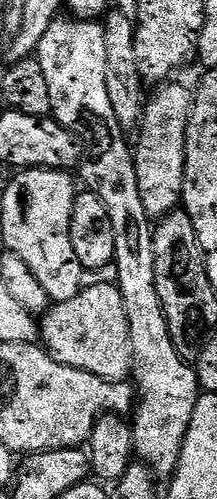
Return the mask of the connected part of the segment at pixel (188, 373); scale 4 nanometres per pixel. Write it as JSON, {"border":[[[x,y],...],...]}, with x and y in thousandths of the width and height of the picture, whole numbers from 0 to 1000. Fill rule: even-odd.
{"border":[[[461,40],[387,42],[378,50],[263,50],[244,42],[235,54],[217,54],[217,70],[198,70],[198,86],[180,86],[161,112],[198,134],[217,174],[235,180],[244,240],[327,261],[350,261],[355,251],[396,251],[419,265],[470,275],[465,291],[484,299],[456,301],[447,319],[424,325],[396,321],[369,333],[364,349],[401,369],[387,373],[493,415],[512,455],[530,463],[530,563],[585,623],[613,705],[604,764],[641,790],[604,836],[613,904],[627,922],[673,934],[691,948],[728,958],[779,960],[816,942],[834,918],[853,886],[848,858],[880,832],[899,832],[899,808],[917,794],[908,743],[806,703],[806,687],[779,669],[770,639],[751,631],[714,575],[710,453],[677,423],[659,423],[613,307],[567,283],[576,267],[558,261],[548,240],[530,238],[525,216],[493,190],[479,66],[484,54]],[[498,323],[576,327],[576,335],[525,335]]]}

